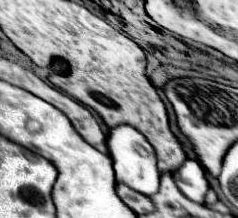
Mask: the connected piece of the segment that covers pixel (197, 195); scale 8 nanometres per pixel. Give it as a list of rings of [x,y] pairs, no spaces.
[[[185,160],[183,166],[173,174],[173,180],[183,196],[187,196],[193,202],[203,202],[203,196],[209,188],[209,182],[205,178],[205,172],[201,170],[197,160]]]

